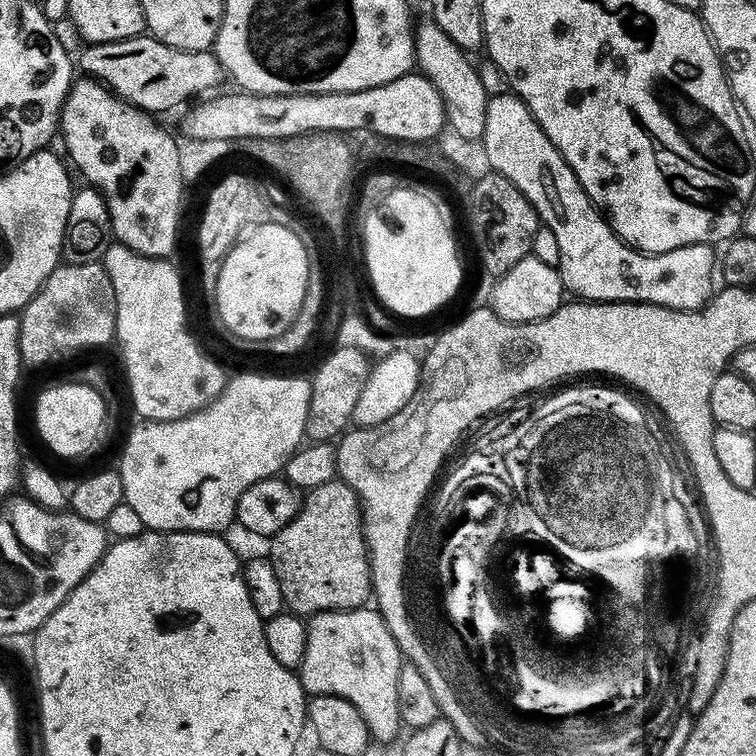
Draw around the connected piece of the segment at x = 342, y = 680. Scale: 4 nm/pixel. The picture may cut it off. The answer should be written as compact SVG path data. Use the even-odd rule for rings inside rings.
M375 607L349 608L318 612L307 621L306 658L302 658L302 666L298 669L300 685L305 693L312 696L337 696L350 702L362 714L371 739L376 742L395 741L396 735L402 732L400 722L400 699L398 698L398 682L402 657L398 642L394 642L394 634L386 626Z

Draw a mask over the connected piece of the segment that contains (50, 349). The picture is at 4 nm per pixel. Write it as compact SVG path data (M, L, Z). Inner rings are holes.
M100 262L61 263L48 275L36 297L25 304L20 316L20 358L25 365L48 364L50 358L64 358L80 349L100 350L113 343L116 335L116 299L108 271Z

